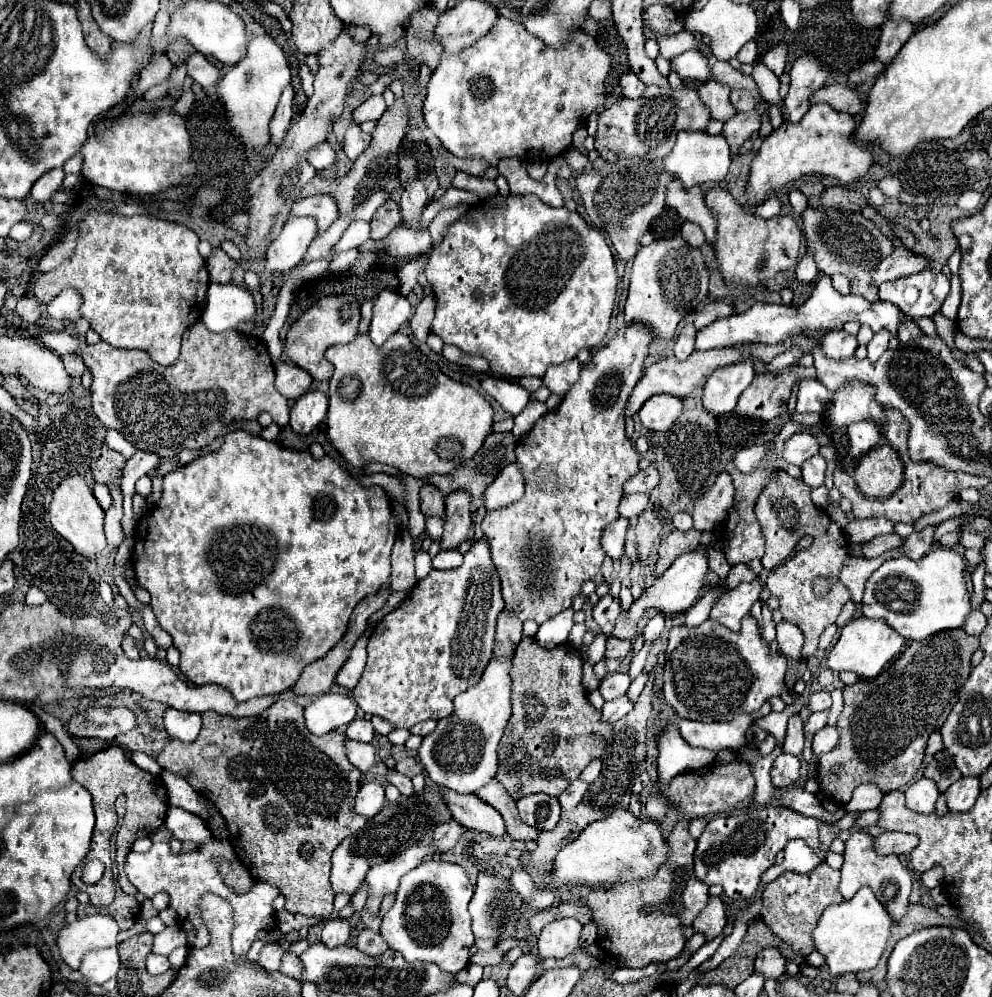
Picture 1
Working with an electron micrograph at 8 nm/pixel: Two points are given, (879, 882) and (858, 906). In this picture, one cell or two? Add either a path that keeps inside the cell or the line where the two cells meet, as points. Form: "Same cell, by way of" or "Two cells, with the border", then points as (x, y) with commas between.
Two cells, with the border (843, 900), (851, 900), (863, 887), (870, 887), (877, 896), (879, 903), (889, 911), (895, 923)

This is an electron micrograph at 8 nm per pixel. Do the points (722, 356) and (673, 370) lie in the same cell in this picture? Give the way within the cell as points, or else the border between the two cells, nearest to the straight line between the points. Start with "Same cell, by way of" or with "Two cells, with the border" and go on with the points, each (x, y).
Same cell, by way of (698, 365)

